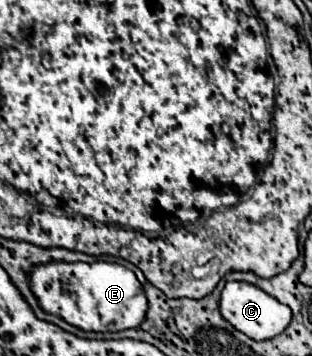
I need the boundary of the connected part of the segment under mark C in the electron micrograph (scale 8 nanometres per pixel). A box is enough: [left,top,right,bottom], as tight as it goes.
[220,282,292,340]

